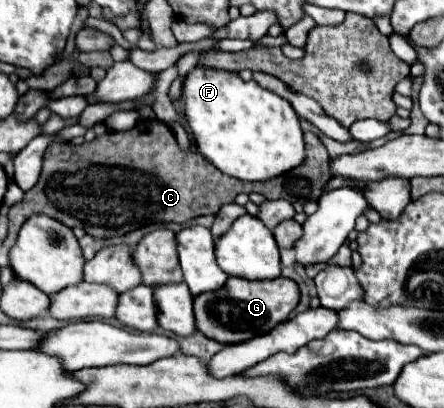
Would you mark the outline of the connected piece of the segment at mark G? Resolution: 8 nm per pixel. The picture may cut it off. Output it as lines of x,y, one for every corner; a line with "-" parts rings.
229,277
223,289
201,293
195,297
195,319
197,329
209,339
221,343
243,343
253,337
265,335
275,325
287,321
289,313
299,303
299,285
293,279
277,277
273,281
241,281
239,277

